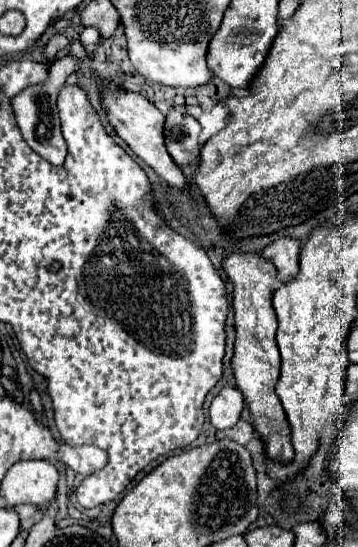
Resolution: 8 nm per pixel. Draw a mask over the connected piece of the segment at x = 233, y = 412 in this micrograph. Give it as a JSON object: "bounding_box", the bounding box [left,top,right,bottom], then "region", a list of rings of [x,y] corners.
{"bounding_box":[209,387,243,429],"region":[[[223,387],[209,407],[209,419],[215,429],[229,429],[239,421],[243,395],[237,387]]]}

